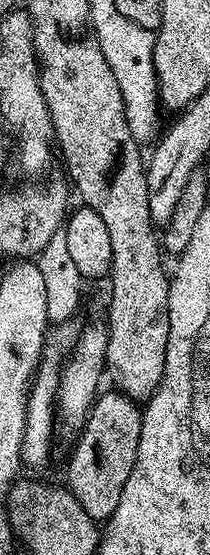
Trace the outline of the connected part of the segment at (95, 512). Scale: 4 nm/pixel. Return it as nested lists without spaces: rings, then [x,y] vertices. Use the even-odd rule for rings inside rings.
[[[118,391],[100,392],[96,396],[91,414],[87,417],[78,434],[79,442],[67,461],[66,488],[89,511],[93,520],[106,522],[108,517],[117,511],[117,503],[121,503],[121,491],[125,491],[125,479],[135,466],[137,447],[141,439],[141,423],[143,422],[143,409],[136,402],[130,401],[123,393]]]

